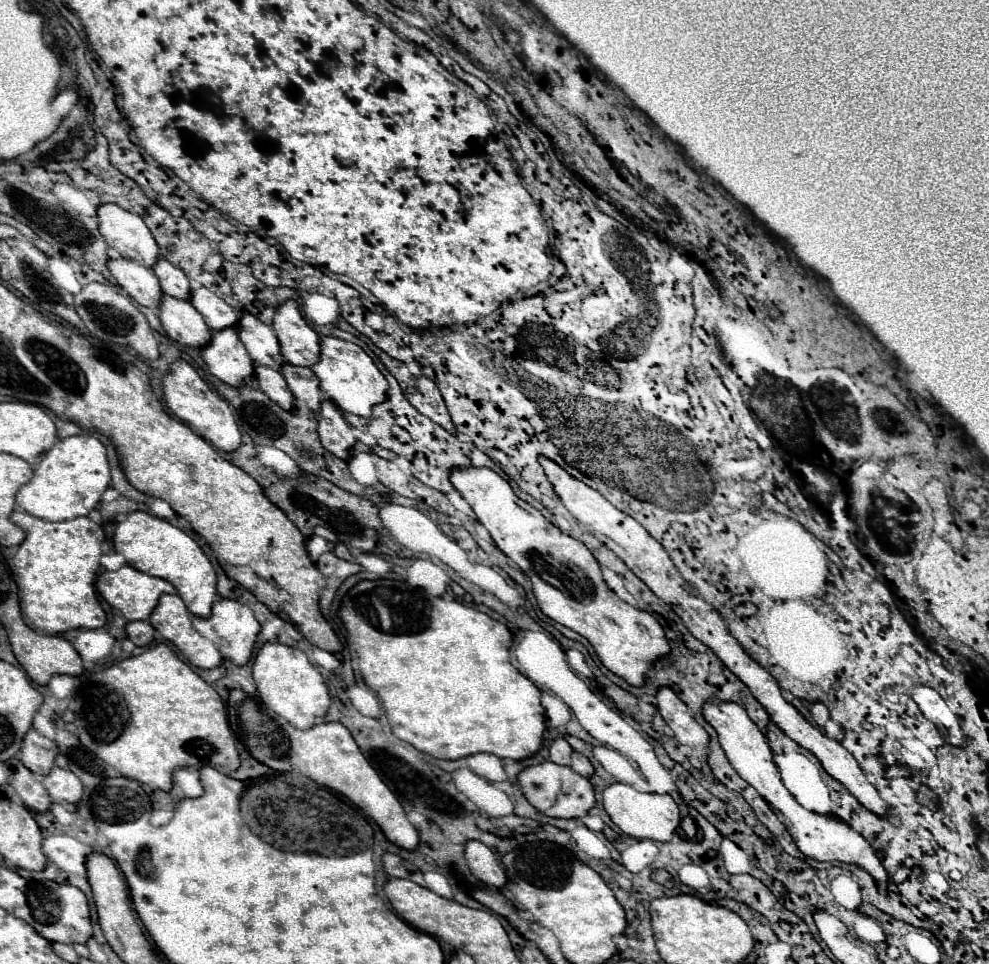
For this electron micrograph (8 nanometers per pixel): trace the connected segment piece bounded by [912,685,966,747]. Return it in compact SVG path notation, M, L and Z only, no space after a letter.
M916 685L912 689L912 697L914 697L916 705L920 707L920 711L924 713L924 717L936 725L936 729L940 731L940 735L946 743L950 743L954 747L966 745L966 737L962 735L960 719L950 711L946 701L938 695L938 691L934 687Z

